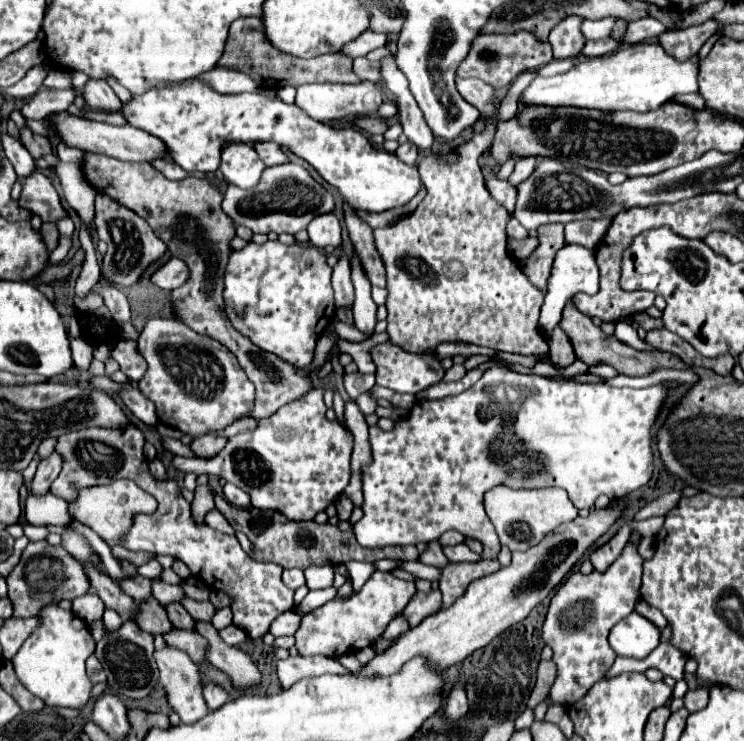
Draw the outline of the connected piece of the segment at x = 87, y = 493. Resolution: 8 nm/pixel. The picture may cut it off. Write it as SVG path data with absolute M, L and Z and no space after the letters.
M115 480L109 486L97 486L97 488L85 488L79 492L79 498L69 504L69 514L93 528L111 548L121 542L121 536L129 530L129 524L133 522L133 516L137 512L155 512L153 502L129 502L127 500L127 480Z

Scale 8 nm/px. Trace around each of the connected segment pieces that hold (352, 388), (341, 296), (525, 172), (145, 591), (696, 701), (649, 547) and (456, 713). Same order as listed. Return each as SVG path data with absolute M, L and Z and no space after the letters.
M345 374L345 390L351 400L355 400L359 394L371 390L375 386L375 376L373 374Z
M345 254L333 267L331 281L333 290L335 290L335 306L337 308L353 306L355 294L353 294L353 282L351 282L351 266Z
M535 158L517 160L515 170L513 170L513 174L509 176L509 184L511 184L511 186L519 186L523 180L527 180L527 176L533 172L533 168L535 168Z
M139 574L127 576L127 578L121 578L121 580L119 580L119 586L123 588L123 592L129 594L133 600L149 598L149 596L151 596L149 584L151 584L151 580L149 580L149 578L143 578L143 576L139 576Z
M701 688L687 690L683 702L685 702L685 708L689 712L697 712L697 710L701 710L701 708L707 706L707 702L709 702L709 690L705 690L705 688L703 690Z
M642 538L638 546L638 552L644 560L649 560L653 557L655 548L654 548L654 539L653 538Z
M455 686L455 690L449 694L447 698L447 706L445 706L445 718L447 720L459 720L461 716L467 714L467 696L465 696L465 690L463 686Z

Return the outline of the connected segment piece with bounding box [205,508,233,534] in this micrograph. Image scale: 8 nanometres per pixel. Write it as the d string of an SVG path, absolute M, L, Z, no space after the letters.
M215 508L215 510L211 510L207 516L205 516L205 522L211 526L211 528L215 528L215 530L219 530L219 532L225 532L225 534L233 534L233 528L231 528L231 524L225 520L225 516Z

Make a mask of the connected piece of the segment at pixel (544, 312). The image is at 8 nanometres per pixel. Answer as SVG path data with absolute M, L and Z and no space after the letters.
M565 244L561 248L561 252L557 252L557 260L553 264L553 272L551 272L551 280L549 280L549 292L545 294L545 302L541 306L539 328L543 334L551 332L559 324L561 312L563 312L567 300L571 300L579 292L585 292L585 294L599 292L599 268L595 262L595 252L585 246L579 246L579 244Z

